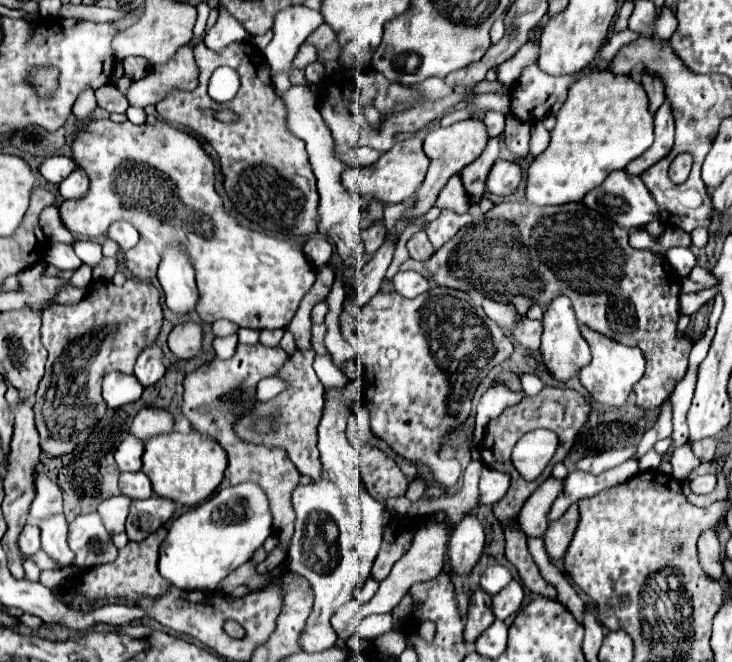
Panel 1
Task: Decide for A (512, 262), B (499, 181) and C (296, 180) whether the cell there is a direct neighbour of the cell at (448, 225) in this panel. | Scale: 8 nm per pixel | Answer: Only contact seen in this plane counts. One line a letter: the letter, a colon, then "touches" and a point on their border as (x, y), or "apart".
A: touches (456, 232)
B: apart
C: apart

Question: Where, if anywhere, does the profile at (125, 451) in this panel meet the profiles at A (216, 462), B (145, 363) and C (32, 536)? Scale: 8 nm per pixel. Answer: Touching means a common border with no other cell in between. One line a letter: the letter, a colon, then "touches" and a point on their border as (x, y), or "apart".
A: touches (141, 456)
B: apart
C: apart

